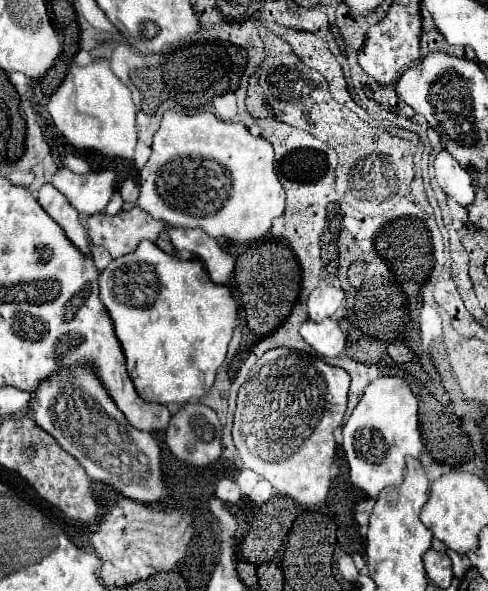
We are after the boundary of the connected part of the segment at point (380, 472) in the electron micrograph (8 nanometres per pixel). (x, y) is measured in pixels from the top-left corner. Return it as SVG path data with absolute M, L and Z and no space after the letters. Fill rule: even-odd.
M383 376L369 384L351 418L343 426L343 450L349 462L351 482L367 496L375 498L385 486L399 486L403 482L405 458L419 458L423 452L417 396L403 378Z

